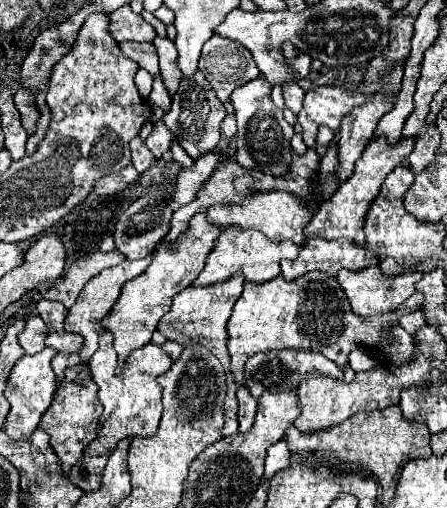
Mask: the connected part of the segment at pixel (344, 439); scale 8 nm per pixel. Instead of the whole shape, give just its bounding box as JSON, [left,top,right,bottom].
[285,405,431,491]

